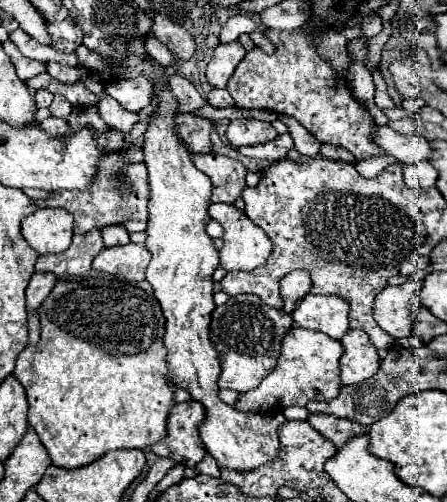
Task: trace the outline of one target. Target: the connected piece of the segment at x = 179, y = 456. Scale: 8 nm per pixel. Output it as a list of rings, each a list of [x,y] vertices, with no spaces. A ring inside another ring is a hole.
[[[190,399],[176,403],[168,415],[168,435],[150,449],[158,457],[168,457],[184,467],[194,467],[206,455],[198,427],[204,421],[204,405]]]

